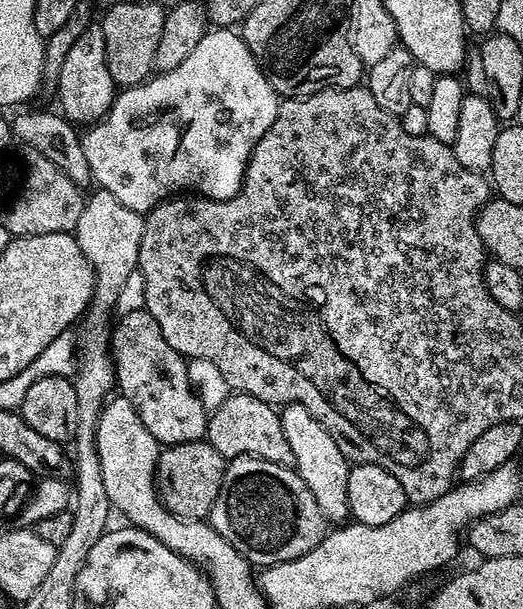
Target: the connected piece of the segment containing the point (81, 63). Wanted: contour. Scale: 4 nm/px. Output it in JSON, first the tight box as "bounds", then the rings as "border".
{"bounds":[57,25,117,125],"border":[[[92,25],[85,29],[85,33],[81,33],[81,37],[77,37],[77,42],[69,48],[65,62],[61,64],[57,90],[60,103],[58,106],[62,114],[76,125],[96,123],[111,108],[117,94],[117,84],[113,81],[113,73],[109,73],[102,26]]]}

